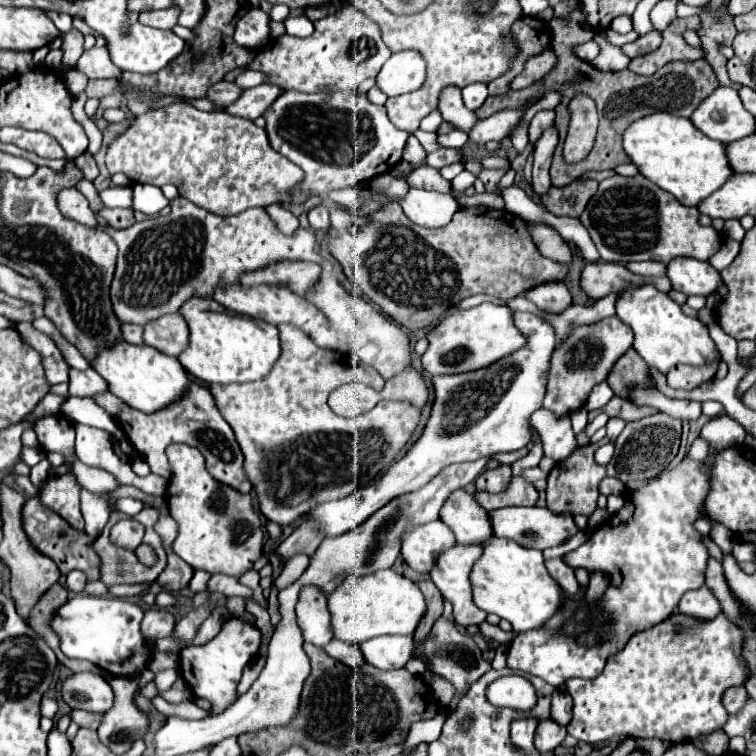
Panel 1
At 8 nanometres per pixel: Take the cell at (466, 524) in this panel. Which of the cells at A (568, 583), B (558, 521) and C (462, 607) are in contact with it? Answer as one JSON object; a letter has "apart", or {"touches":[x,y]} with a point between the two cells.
{"A":"apart","B":{"touches":[491,524]},"C":{"touches":[470,544]}}

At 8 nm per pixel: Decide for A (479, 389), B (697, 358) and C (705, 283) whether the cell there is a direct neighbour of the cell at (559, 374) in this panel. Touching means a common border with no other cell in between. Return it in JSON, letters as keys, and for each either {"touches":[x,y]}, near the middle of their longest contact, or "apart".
{"A":{"touches":[544,376]},"B":{"touches":[629,327]},"C":"apart"}

